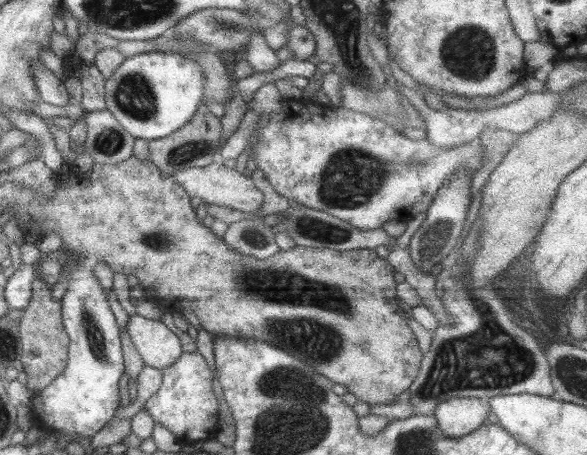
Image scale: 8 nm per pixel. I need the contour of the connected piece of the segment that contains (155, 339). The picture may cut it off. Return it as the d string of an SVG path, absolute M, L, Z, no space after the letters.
M133 315L127 329L146 366L163 370L184 352L178 336L160 320Z

